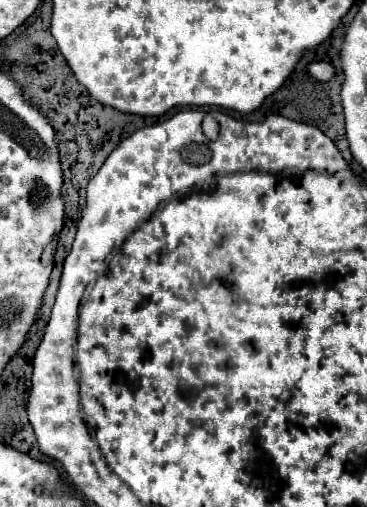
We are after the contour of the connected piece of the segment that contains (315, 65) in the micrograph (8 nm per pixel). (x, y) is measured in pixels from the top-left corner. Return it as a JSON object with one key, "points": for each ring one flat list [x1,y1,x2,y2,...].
{"points":[[312,62,308,64,308,74,318,82,328,82,334,76,334,66,328,62]]}

